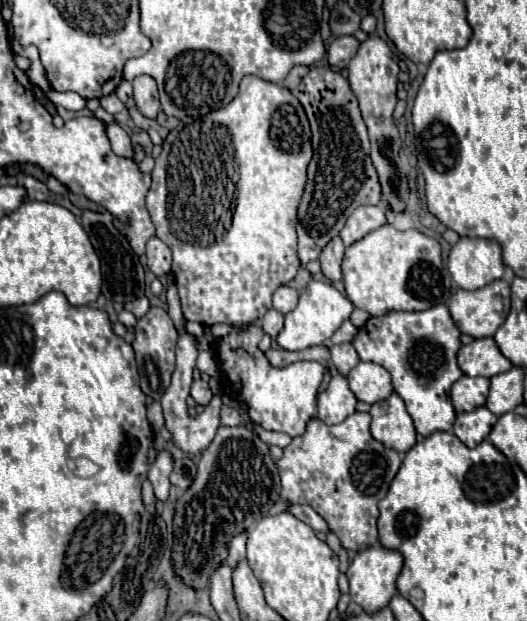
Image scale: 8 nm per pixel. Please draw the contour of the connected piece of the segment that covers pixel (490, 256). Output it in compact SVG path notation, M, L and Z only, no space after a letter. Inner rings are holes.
M461 238L451 248L447 268L461 288L465 290L483 288L503 278L505 266L501 246L497 240Z

